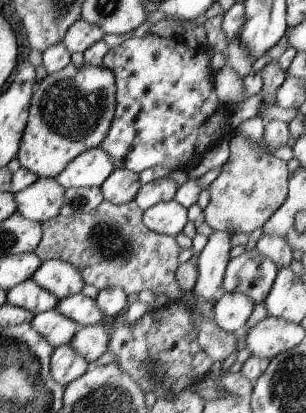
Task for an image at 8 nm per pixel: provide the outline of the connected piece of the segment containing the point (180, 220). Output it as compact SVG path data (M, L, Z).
M174 199L159 202L144 210L143 224L153 232L176 237L188 223L187 209Z

